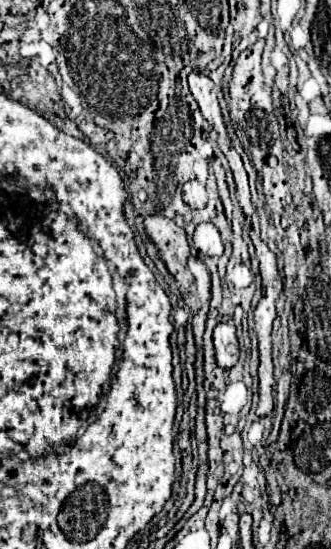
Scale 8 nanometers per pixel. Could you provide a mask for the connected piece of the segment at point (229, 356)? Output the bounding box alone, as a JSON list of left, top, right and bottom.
[213,322,239,368]

